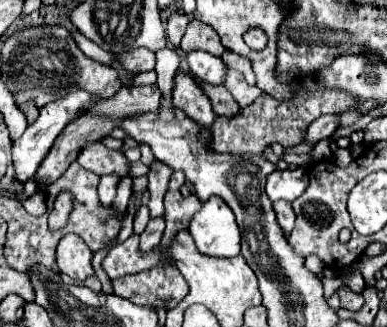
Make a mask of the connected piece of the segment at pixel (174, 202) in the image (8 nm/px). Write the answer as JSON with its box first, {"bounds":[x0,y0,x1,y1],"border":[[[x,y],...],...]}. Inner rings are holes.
{"bounds":[161,171,201,245],"border":[[[175,171],[169,181],[169,189],[165,195],[165,235],[161,245],[169,245],[169,241],[179,233],[181,229],[187,229],[193,213],[201,207],[201,201],[195,193],[191,195],[181,195],[181,187],[185,185],[185,175],[181,171]]]}

